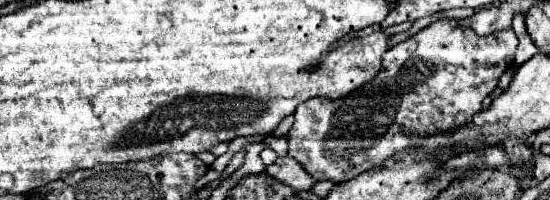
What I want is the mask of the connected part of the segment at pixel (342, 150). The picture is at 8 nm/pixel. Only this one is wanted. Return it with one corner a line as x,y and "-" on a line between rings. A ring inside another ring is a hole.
457,18
437,20
405,42
389,48
383,56
383,68
379,76
375,76
367,88
361,88
343,100
335,100
335,104
327,100
307,100
299,104
295,110
295,124
287,134
289,156
301,162
311,178
339,184
351,176
357,176
359,172
381,166
396,152
411,148
413,144
409,134
413,132
451,130
469,124
473,116
481,112
481,102
497,88
501,74
513,64
515,48
517,36
513,28
479,36
469,26
463,26

